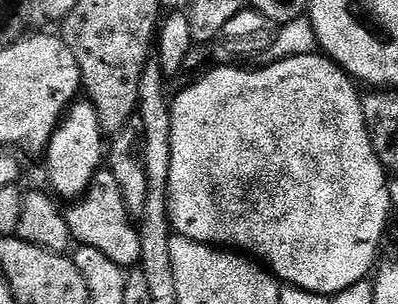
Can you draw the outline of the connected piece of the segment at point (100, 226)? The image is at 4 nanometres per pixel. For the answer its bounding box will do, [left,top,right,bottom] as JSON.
[65,167,140,271]

